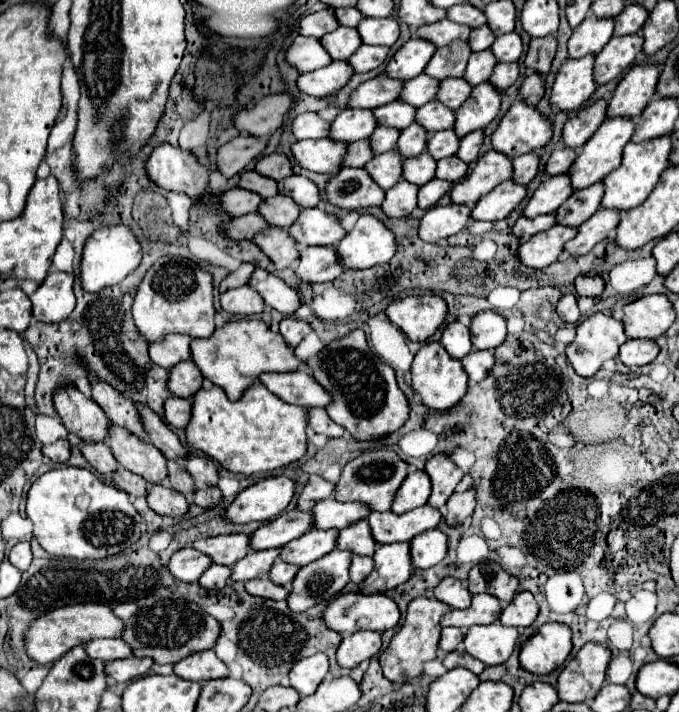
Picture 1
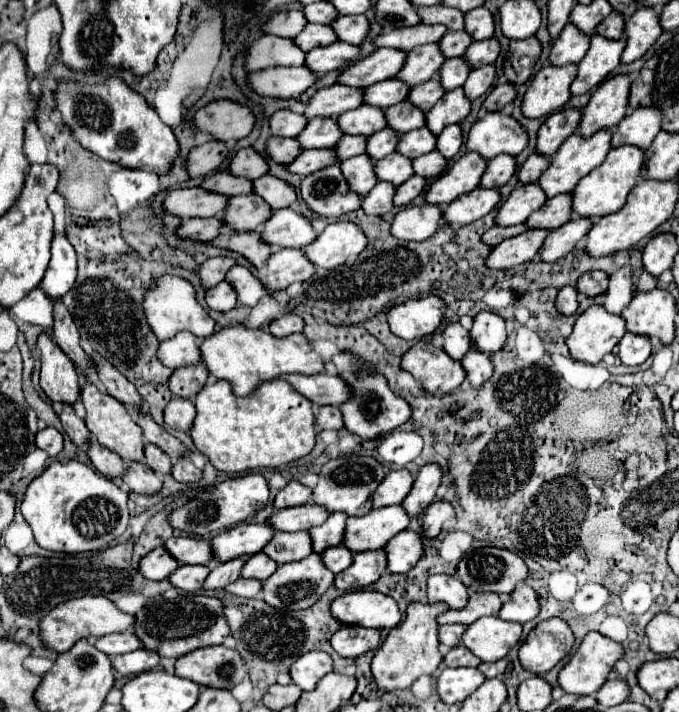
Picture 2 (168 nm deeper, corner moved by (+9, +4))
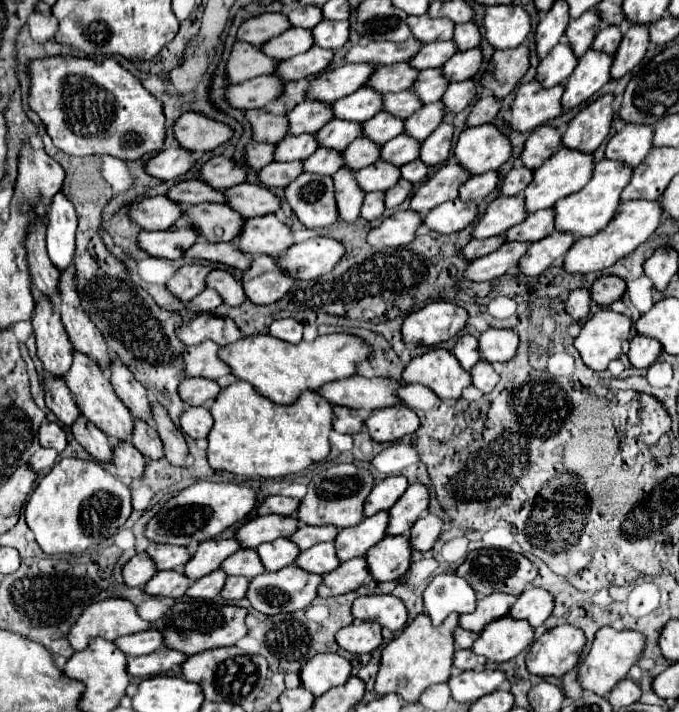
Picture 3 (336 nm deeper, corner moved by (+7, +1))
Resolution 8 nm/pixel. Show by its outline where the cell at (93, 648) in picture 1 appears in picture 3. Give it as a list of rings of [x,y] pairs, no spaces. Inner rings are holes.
[[[150,629],[150,631],[142,631],[142,633],[116,639],[116,643],[126,655],[148,655],[164,645],[164,637],[158,629]]]

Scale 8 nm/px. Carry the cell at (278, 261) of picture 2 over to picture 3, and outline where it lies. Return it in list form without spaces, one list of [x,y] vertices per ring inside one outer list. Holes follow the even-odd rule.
[[[270,255],[254,257],[242,275],[244,293],[254,305],[268,305],[278,301],[292,285],[294,279],[286,277],[286,273],[276,267],[274,257]]]

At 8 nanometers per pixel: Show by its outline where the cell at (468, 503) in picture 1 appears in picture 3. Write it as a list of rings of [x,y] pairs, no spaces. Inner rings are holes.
[[[424,515],[420,517],[414,527],[410,529],[410,545],[416,551],[430,551],[436,543],[436,539],[440,537],[440,527],[442,527],[442,519],[434,517],[434,515]]]

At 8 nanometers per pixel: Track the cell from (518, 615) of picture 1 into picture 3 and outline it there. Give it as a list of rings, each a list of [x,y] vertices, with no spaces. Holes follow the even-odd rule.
[[[528,587],[510,609],[510,617],[526,619],[532,627],[538,627],[550,617],[552,609],[554,609],[554,597],[546,589]]]

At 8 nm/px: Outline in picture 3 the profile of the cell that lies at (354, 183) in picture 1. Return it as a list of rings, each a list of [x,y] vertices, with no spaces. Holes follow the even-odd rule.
[[[298,175],[286,187],[286,201],[298,221],[308,229],[328,227],[338,219],[332,177]]]

